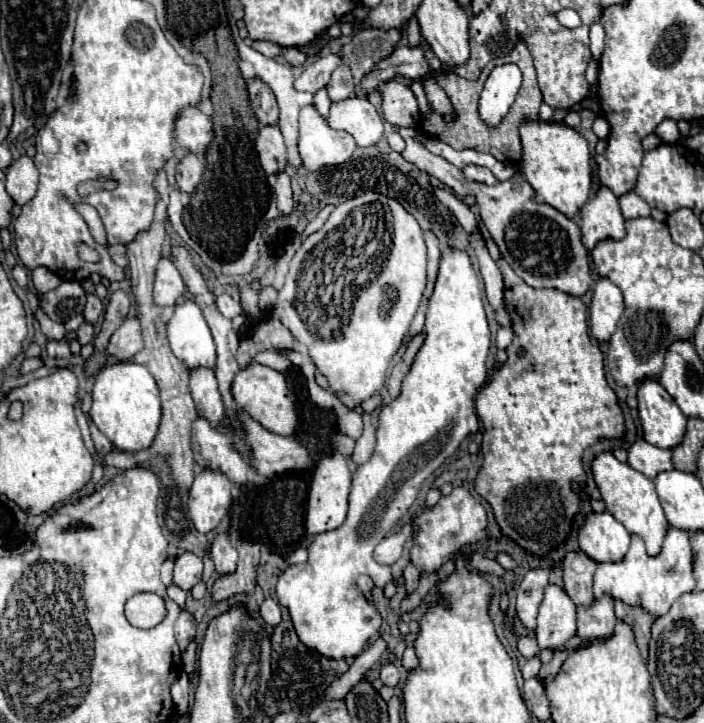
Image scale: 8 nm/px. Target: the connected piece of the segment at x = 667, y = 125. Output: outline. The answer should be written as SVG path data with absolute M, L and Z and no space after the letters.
M664 120L655 129L655 134L666 143L676 143L681 137L677 122L673 120Z

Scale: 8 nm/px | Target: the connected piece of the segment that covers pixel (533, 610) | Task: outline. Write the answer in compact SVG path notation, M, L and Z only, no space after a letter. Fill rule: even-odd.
M533 568L525 574L517 590L517 616L529 630L535 630L535 618L547 582L549 582L549 568Z

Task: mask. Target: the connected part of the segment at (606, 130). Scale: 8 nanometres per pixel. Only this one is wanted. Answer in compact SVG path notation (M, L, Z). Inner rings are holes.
M597 117L593 123L593 131L599 139L607 139L610 133L610 126L603 117Z

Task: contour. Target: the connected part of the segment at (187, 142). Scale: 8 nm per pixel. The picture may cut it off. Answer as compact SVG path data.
M185 106L175 118L175 144L191 150L205 152L213 138L213 124L197 106Z

